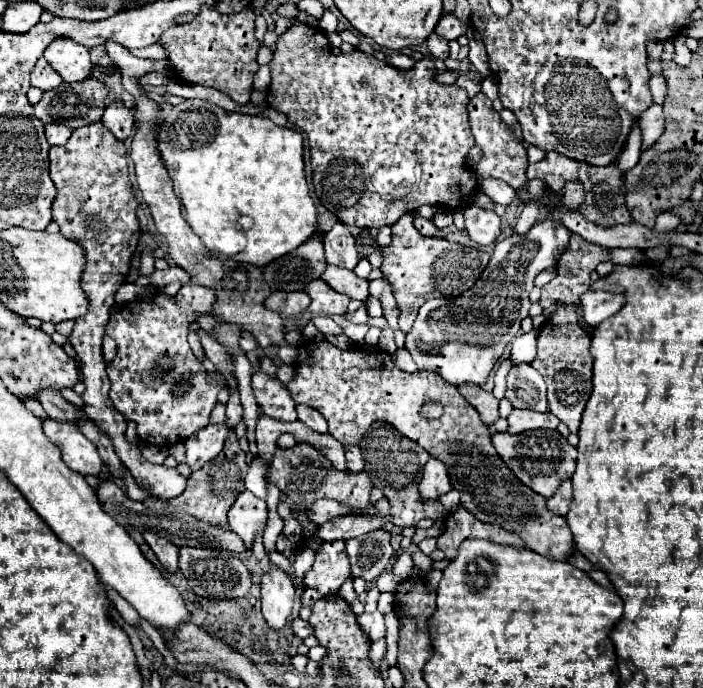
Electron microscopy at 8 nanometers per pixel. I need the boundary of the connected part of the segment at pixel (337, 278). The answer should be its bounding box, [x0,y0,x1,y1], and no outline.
[321,265,369,299]

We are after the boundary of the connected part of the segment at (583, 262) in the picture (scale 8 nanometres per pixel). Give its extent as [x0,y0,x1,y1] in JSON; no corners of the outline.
[539,235,609,307]

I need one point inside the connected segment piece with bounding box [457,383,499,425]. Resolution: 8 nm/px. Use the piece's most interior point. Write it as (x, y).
(486, 405)

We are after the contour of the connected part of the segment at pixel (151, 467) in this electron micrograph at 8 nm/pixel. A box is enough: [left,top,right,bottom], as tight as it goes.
[49,121,187,501]

